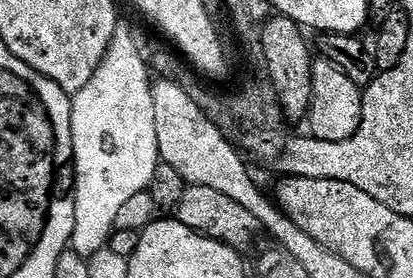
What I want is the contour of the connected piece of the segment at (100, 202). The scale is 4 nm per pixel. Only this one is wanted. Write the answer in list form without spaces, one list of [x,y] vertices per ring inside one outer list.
[[[124,25],[117,26],[98,73],[94,73],[86,89],[71,96],[76,208],[70,247],[87,260],[107,248],[118,209],[134,193],[149,190],[155,169],[161,163],[158,133],[154,133],[154,79],[148,76],[148,67],[150,71],[149,60],[144,60],[135,37]]]

